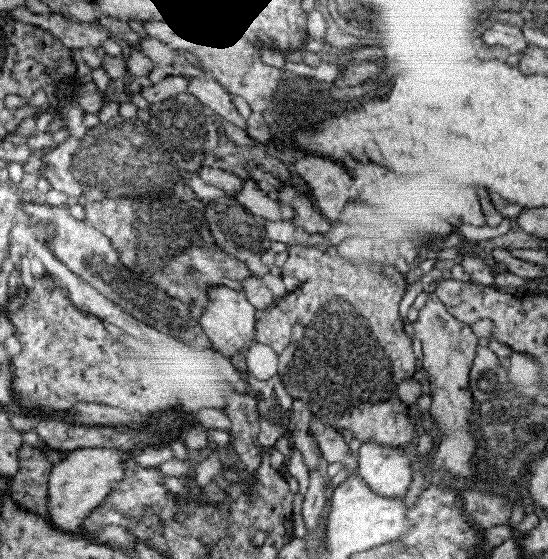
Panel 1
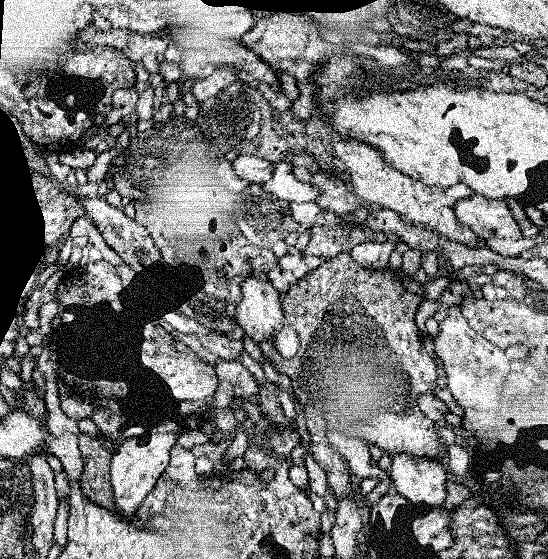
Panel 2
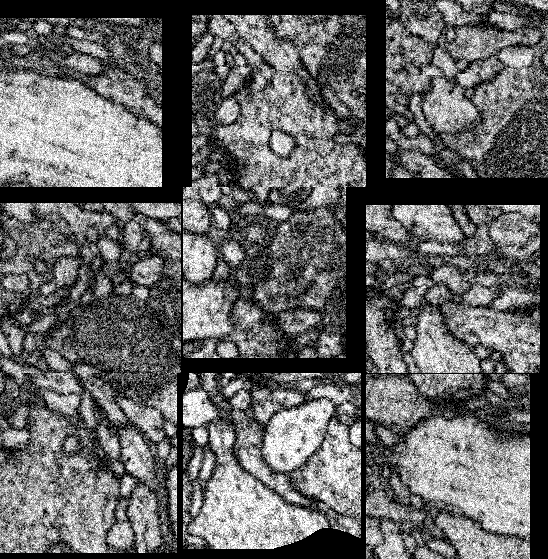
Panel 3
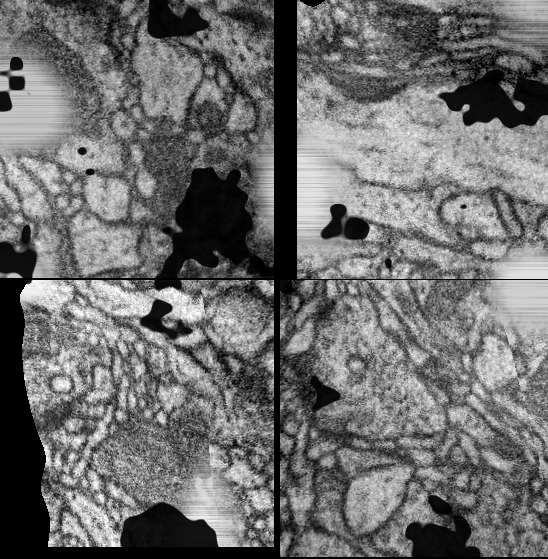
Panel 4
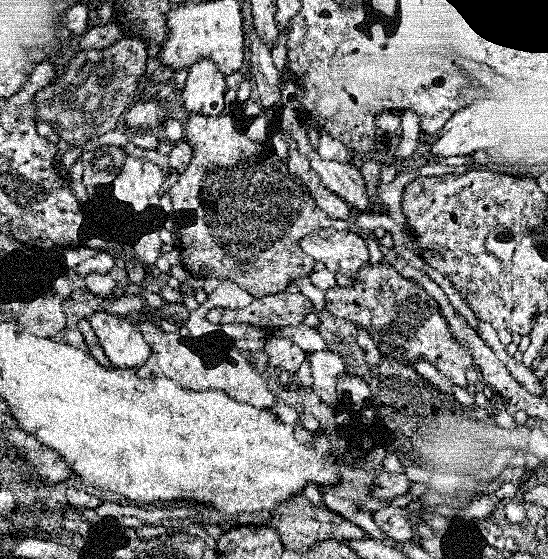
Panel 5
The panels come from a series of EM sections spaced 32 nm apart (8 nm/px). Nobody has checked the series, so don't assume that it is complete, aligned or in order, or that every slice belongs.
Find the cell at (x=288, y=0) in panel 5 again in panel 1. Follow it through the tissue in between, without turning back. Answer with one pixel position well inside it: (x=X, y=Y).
(x=296, y=553)

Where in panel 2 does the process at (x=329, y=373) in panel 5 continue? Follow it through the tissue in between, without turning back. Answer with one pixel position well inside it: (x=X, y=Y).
(x=282, y=184)

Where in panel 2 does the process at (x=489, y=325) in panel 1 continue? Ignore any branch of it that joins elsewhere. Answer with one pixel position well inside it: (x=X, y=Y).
(x=516, y=353)

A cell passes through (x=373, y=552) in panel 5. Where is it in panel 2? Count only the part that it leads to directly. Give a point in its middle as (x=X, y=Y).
(x=233, y=26)

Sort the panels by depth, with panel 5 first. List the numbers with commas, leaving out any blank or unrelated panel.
5, 3, 4, 2, 1

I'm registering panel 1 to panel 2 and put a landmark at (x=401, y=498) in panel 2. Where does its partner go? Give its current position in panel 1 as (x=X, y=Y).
(x=364, y=481)

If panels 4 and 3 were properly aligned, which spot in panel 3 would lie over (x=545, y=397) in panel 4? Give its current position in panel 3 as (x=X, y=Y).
(x=502, y=172)

